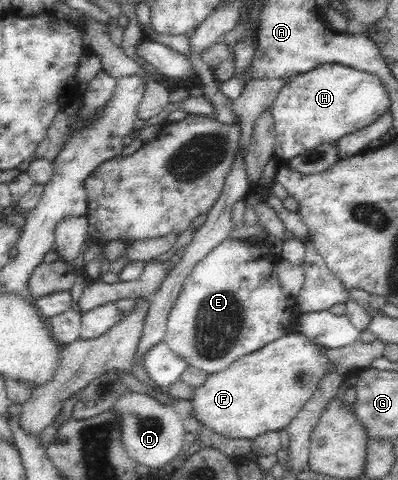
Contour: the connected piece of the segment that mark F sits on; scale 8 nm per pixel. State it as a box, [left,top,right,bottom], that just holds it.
[191,332,339,441]

